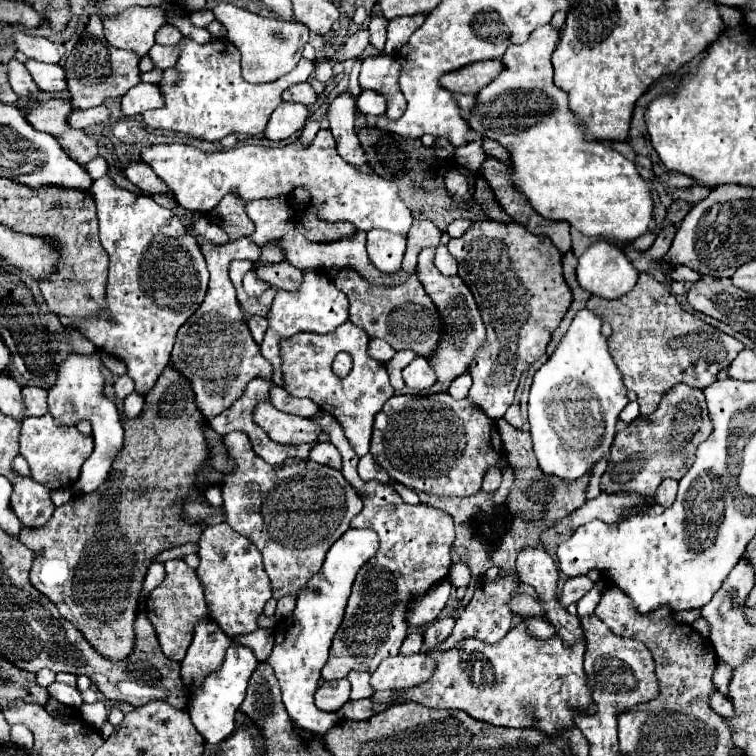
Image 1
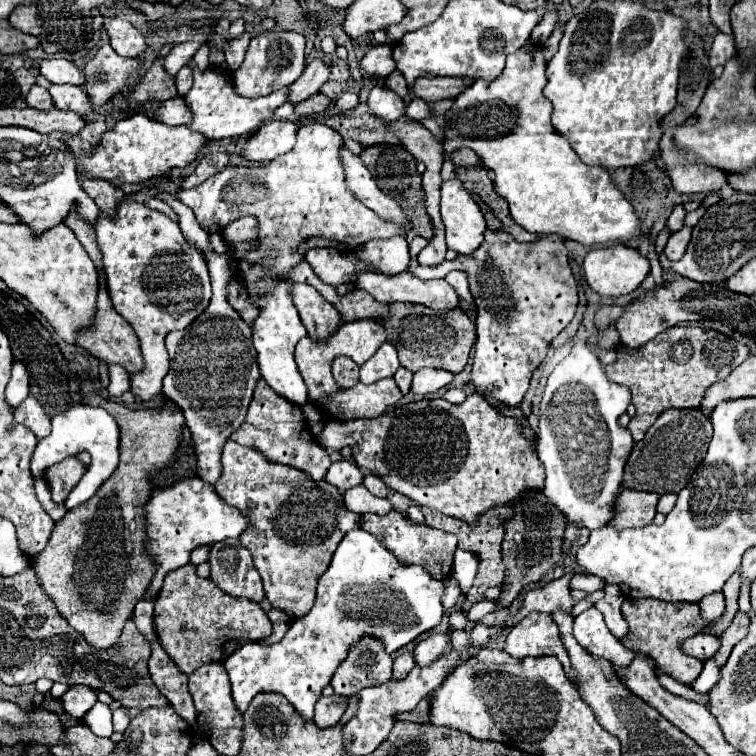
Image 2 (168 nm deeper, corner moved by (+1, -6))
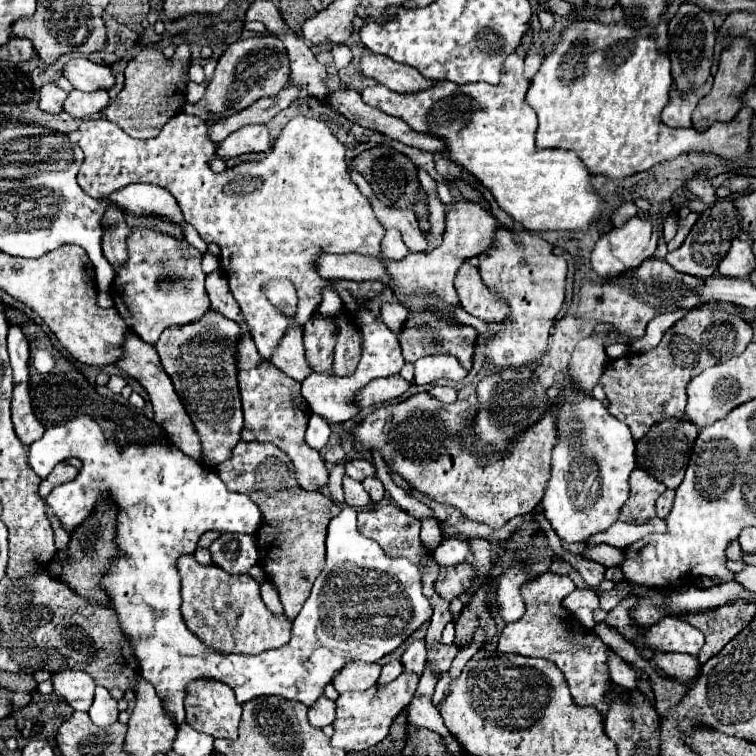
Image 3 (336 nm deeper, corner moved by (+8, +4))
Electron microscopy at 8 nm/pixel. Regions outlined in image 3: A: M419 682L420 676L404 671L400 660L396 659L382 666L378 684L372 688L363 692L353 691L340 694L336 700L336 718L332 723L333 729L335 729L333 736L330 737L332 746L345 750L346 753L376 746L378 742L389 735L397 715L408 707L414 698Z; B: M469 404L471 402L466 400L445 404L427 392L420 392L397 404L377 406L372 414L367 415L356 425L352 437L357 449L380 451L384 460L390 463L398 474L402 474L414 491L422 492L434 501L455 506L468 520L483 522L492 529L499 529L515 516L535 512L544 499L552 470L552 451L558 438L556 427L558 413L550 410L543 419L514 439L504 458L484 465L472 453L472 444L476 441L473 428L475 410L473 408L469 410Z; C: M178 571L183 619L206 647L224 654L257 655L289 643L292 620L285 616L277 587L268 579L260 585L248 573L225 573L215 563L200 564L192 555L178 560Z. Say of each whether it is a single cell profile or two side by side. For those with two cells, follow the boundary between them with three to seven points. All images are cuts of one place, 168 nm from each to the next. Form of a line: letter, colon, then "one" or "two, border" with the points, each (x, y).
A: two, border (404, 671), (388, 683), (378, 684)
B: one
C: two, border (260, 585), (259, 593), (262, 602), (274, 613), (283, 613)

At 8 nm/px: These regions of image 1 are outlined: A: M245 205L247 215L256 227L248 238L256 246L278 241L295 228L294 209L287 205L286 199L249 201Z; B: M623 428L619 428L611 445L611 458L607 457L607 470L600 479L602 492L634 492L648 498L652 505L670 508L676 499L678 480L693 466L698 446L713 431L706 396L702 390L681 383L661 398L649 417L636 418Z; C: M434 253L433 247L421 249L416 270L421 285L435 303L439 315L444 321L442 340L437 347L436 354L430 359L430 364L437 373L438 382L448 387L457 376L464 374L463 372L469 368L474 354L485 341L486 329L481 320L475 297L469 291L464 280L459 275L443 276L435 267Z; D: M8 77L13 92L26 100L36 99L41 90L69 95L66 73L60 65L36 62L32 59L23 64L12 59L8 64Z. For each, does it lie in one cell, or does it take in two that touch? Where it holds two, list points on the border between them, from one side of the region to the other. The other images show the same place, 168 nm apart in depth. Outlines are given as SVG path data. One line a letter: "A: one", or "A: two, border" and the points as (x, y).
A: one
B: two, border (677, 481), (672, 478), (666, 478), (649, 499)
C: one
D: two, border (24, 64), (28, 74), (41, 89)

